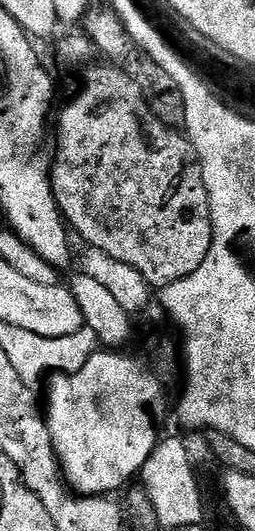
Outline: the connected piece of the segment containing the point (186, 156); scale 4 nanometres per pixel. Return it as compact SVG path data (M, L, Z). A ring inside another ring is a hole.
M114 65L97 66L89 70L83 79L83 85L89 89L87 96L79 100L79 104L70 101L71 108L69 118L59 118L57 130L57 151L51 157L51 181L53 183L53 195L57 201L57 207L61 209L61 217L71 227L72 233L82 238L85 246L94 246L115 261L130 265L143 276L143 280L150 288L164 288L191 276L203 260L207 260L207 252L213 243L213 225L211 224L211 212L209 211L209 197L205 191L205 185L201 179L201 167L197 164L197 155L193 152L193 143L180 129L163 124L147 108L147 100L143 100L143 92L135 85L135 80L127 76L120 68Z

